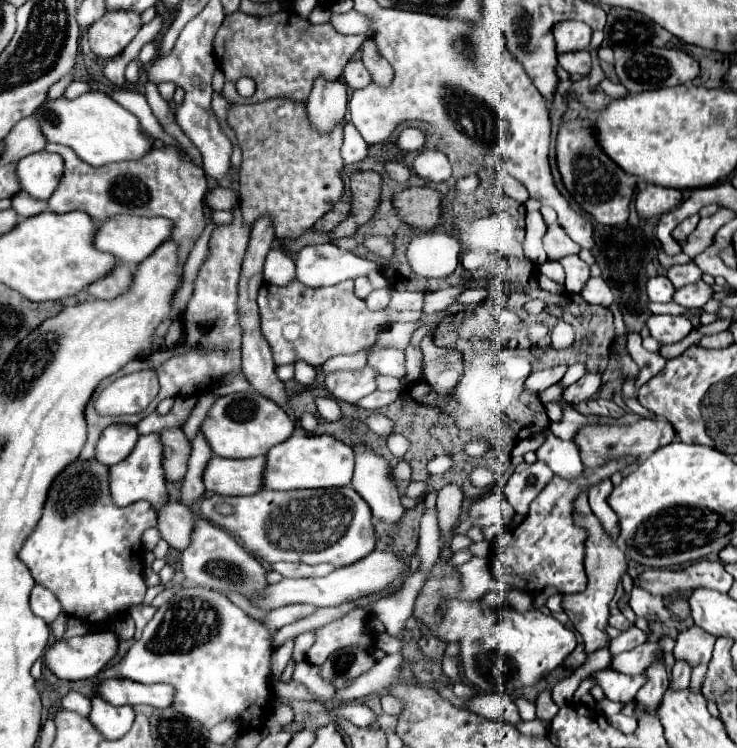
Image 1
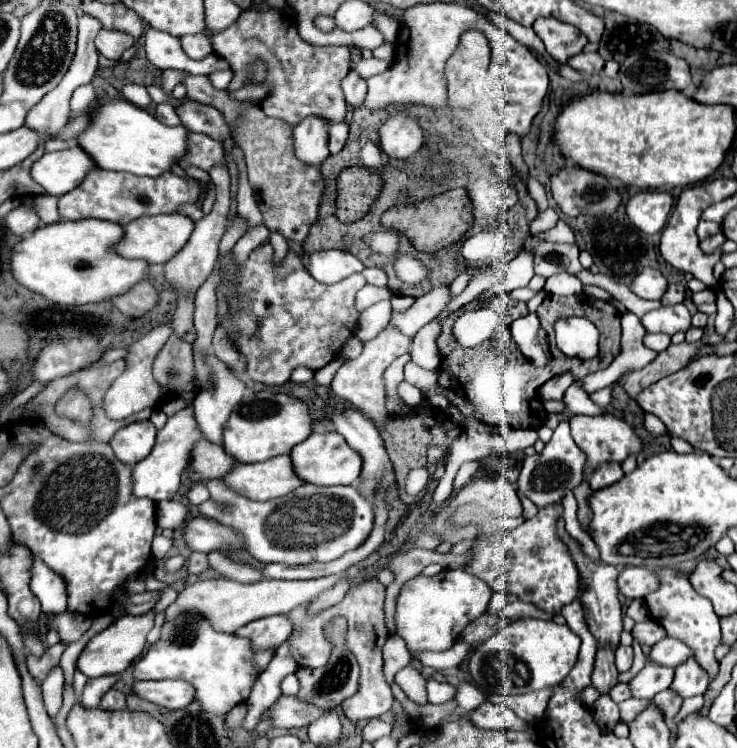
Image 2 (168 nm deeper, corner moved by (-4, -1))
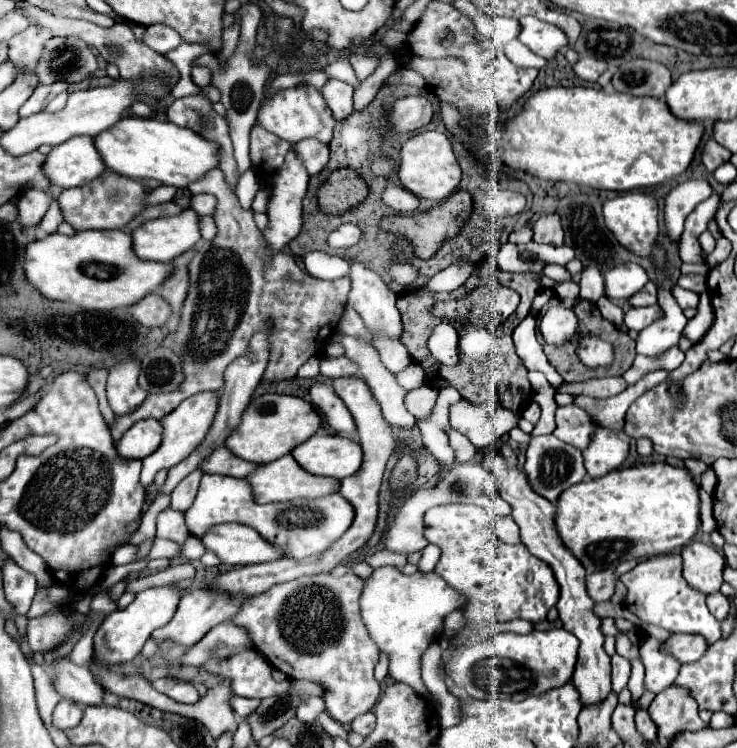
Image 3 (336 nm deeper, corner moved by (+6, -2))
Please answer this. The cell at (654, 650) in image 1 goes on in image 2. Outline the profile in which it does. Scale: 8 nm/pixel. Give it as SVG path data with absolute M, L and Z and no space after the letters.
M664 638L664 640L660 640L658 644L652 646L648 660L660 662L660 666L676 668L678 664L686 662L690 656L692 656L692 650L684 642L674 640L674 638Z

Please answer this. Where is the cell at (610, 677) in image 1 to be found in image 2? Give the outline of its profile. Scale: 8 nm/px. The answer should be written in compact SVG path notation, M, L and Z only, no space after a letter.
M646 662L646 666L630 680L632 698L652 700L658 692L662 692L670 686L672 678L674 678L672 668L664 668L654 662Z

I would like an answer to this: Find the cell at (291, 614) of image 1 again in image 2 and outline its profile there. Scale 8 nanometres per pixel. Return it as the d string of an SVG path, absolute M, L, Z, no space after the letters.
M266 616L260 620L254 620L240 630L236 630L238 636L250 638L254 650L280 646L292 632L292 622L288 616Z

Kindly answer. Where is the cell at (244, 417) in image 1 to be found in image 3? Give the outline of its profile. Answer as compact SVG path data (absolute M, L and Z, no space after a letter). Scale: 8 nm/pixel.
M266 393L262 397L252 399L252 403L242 415L242 423L236 427L236 431L232 431L232 435L224 445L234 455L264 465L288 455L292 447L310 439L320 427L322 427L322 417L308 401L292 395Z

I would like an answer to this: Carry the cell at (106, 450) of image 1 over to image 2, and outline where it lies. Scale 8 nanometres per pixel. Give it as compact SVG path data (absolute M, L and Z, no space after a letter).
M150 420L132 422L122 430L118 430L118 434L114 434L110 446L114 454L120 458L120 462L136 464L150 454L154 438L156 438L156 428Z

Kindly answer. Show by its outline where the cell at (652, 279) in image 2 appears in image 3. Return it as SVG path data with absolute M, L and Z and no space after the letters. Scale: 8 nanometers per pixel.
M622 263L604 271L604 293L608 299L630 299L648 283L648 273L638 263Z

